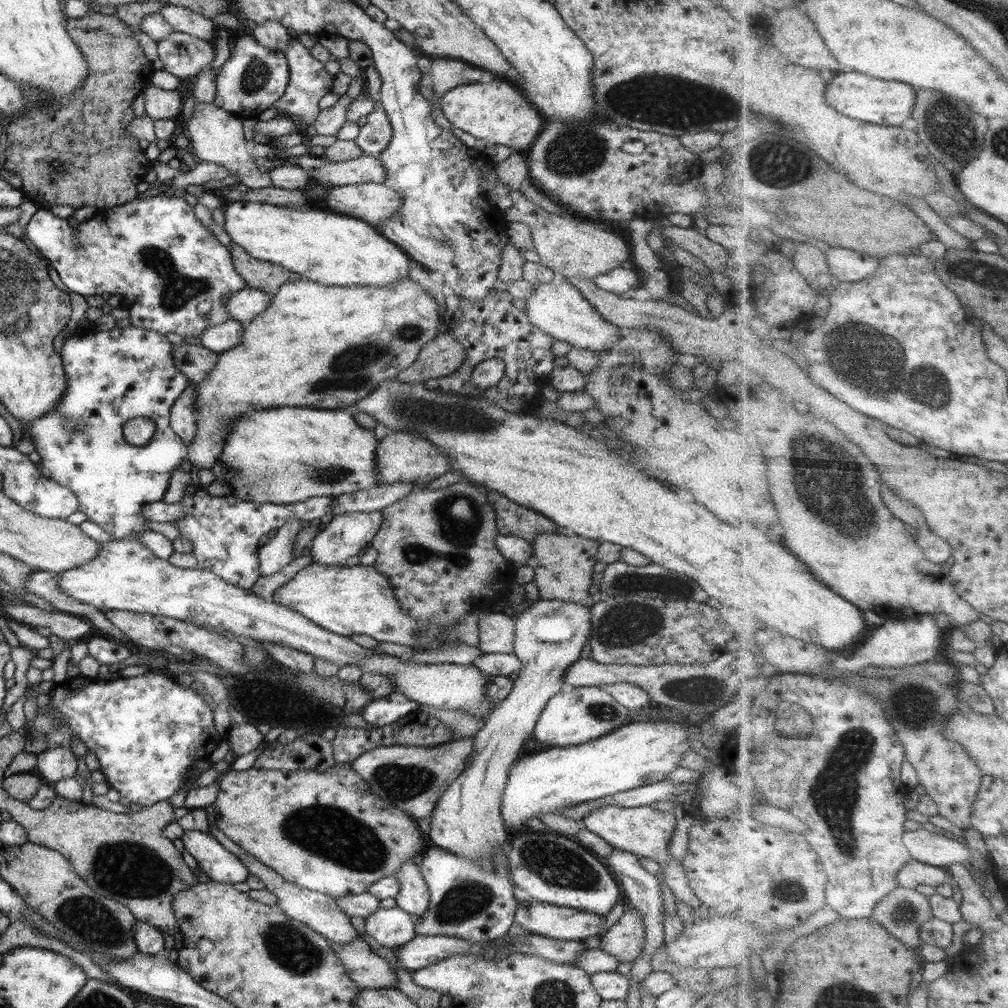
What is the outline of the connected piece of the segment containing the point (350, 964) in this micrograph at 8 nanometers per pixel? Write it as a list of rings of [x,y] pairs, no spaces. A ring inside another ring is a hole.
[[[356,938],[348,944],[330,942],[330,947],[348,971],[348,977],[360,986],[360,989],[396,989],[393,984],[398,980],[397,969],[390,967],[389,962],[378,954],[374,954],[362,938]]]

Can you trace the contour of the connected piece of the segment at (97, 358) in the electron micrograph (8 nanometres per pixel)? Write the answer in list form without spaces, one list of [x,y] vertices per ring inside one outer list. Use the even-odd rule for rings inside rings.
[[[131,325],[128,328],[118,328],[117,326],[109,330],[99,330],[94,327],[80,328],[74,336],[68,336],[62,346],[62,352],[59,356],[63,360],[63,369],[66,373],[67,383],[63,397],[57,402],[56,408],[53,411],[48,411],[48,414],[41,416],[40,418],[32,419],[27,425],[21,426],[21,431],[27,434],[31,438],[31,441],[36,447],[36,452],[40,456],[38,465],[41,470],[46,470],[48,478],[58,482],[64,488],[72,490],[72,493],[80,501],[80,512],[83,512],[88,516],[88,520],[98,524],[105,532],[109,535],[114,536],[116,540],[122,539],[136,539],[139,534],[149,530],[145,527],[146,519],[142,517],[142,508],[146,508],[147,504],[151,502],[158,502],[164,500],[164,494],[168,489],[172,472],[181,466],[182,461],[187,458],[187,447],[186,444],[174,433],[174,430],[170,427],[169,416],[170,408],[174,401],[184,392],[185,388],[192,382],[185,374],[182,374],[178,368],[176,368],[172,351],[173,345],[168,339],[158,332],[152,330],[146,330],[144,328],[135,328]],[[139,416],[145,416],[154,421],[156,425],[156,432],[151,438],[147,449],[142,449],[138,446],[132,446],[123,435],[123,426]]]

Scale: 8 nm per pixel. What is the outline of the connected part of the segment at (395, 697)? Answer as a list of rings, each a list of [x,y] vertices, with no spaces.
[[[394,691],[388,696],[370,701],[362,710],[362,718],[368,725],[380,728],[398,722],[420,704]]]

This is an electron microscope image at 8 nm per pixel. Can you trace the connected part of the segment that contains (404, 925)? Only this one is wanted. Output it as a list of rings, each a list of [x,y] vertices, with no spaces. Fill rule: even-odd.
[[[378,907],[365,918],[366,934],[382,947],[400,948],[416,937],[415,918],[401,908]]]

